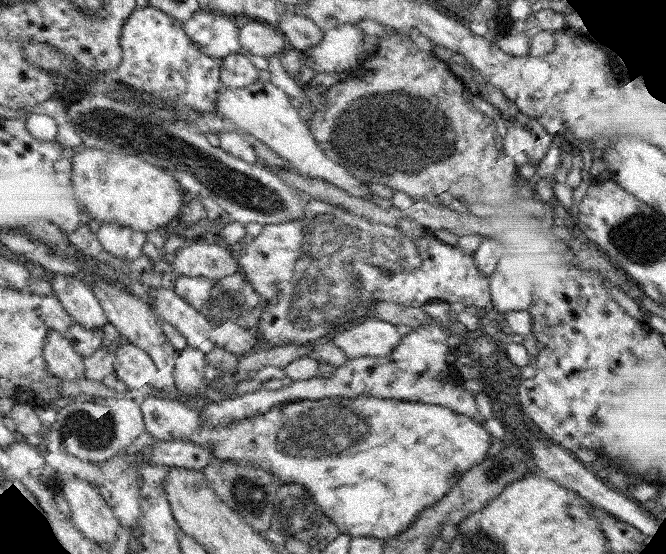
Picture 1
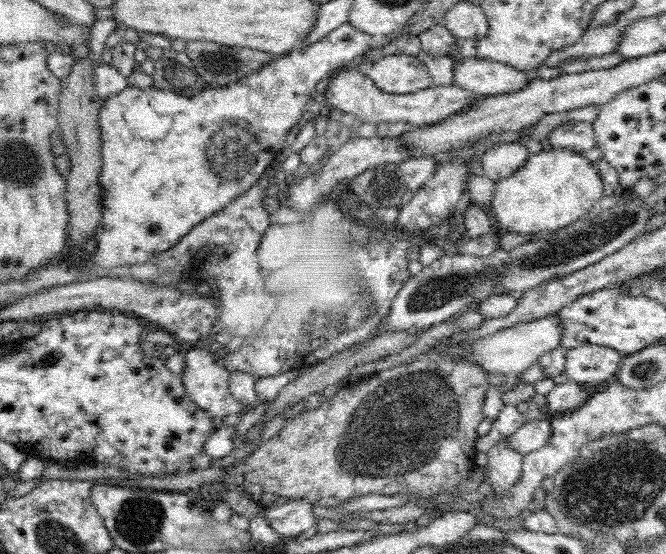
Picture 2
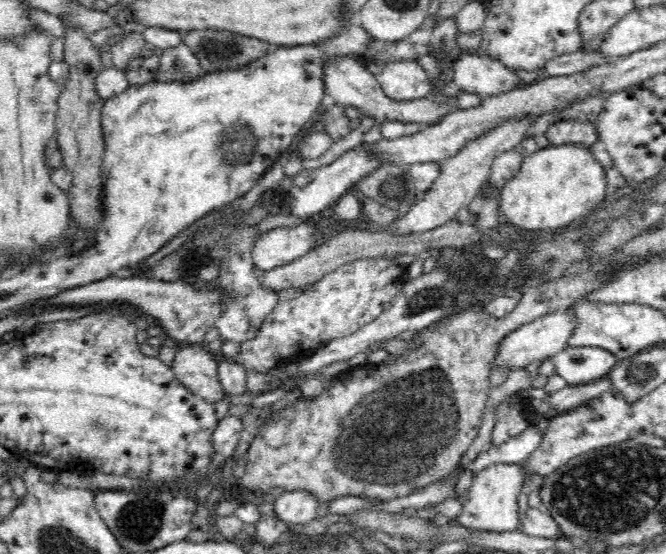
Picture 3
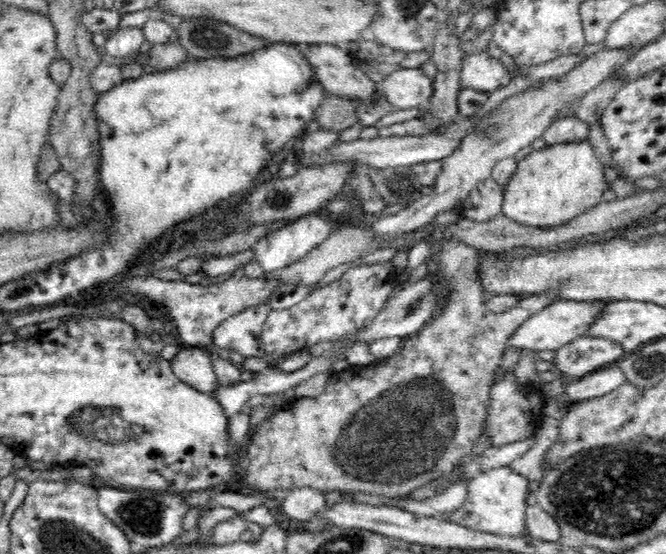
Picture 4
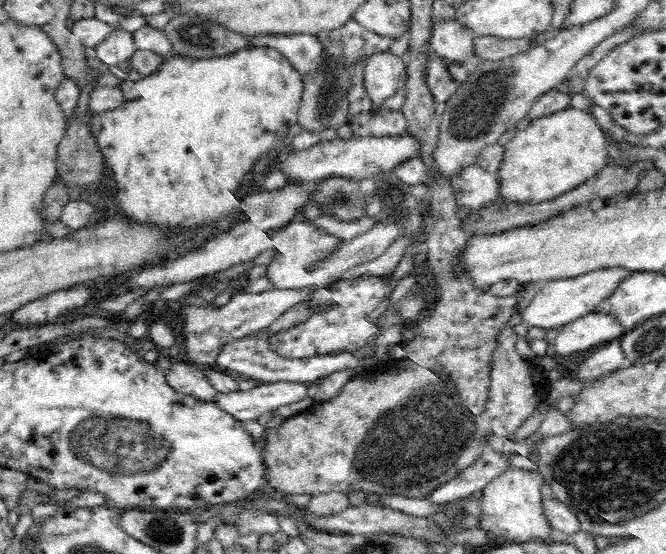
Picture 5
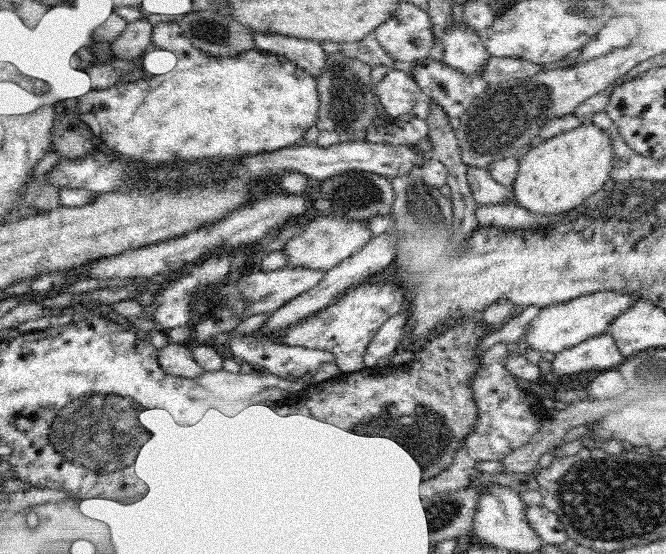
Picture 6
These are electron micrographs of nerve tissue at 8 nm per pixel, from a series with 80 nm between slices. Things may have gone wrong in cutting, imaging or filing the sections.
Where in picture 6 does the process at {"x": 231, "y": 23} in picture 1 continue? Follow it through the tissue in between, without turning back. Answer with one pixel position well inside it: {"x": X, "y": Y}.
{"x": 601, "y": 353}

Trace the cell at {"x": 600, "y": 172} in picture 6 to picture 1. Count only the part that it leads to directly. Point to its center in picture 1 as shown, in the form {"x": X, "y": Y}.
{"x": 112, "y": 187}

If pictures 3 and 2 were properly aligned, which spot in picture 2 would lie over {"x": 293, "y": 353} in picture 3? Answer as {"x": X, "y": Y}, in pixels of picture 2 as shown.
{"x": 299, "y": 355}

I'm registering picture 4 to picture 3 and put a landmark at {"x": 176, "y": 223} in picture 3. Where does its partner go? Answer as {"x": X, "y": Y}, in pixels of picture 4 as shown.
{"x": 175, "y": 222}

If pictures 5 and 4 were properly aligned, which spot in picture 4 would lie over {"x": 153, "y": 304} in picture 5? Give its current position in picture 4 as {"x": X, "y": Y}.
{"x": 153, "y": 284}

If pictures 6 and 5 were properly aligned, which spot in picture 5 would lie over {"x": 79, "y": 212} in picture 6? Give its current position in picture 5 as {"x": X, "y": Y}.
{"x": 83, "y": 233}

